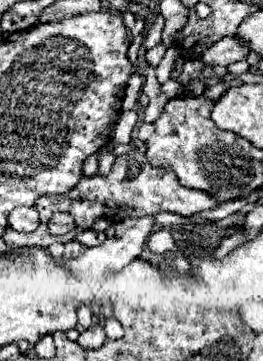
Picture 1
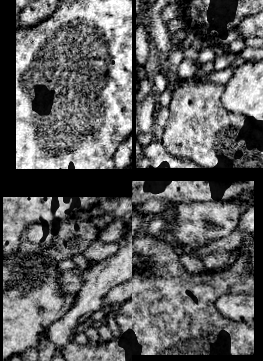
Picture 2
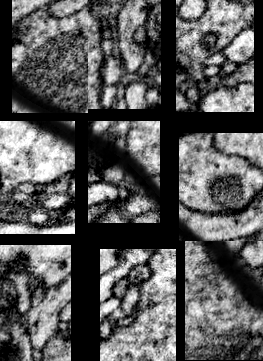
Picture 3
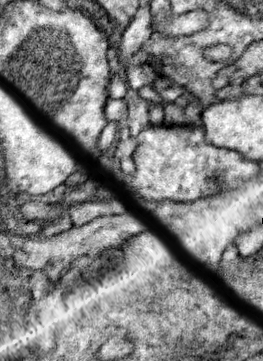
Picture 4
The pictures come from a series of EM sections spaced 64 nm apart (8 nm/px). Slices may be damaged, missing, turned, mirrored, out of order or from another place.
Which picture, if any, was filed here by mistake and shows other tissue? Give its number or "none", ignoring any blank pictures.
none

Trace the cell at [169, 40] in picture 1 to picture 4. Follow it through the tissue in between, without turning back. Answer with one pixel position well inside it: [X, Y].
[159, 4]

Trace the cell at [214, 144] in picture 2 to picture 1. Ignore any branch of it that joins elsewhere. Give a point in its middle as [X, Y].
[203, 157]

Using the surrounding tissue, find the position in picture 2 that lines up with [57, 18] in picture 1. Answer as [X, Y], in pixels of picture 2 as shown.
[70, 7]

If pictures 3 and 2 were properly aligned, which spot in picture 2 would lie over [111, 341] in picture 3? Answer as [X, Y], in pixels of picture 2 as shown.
[100, 349]

